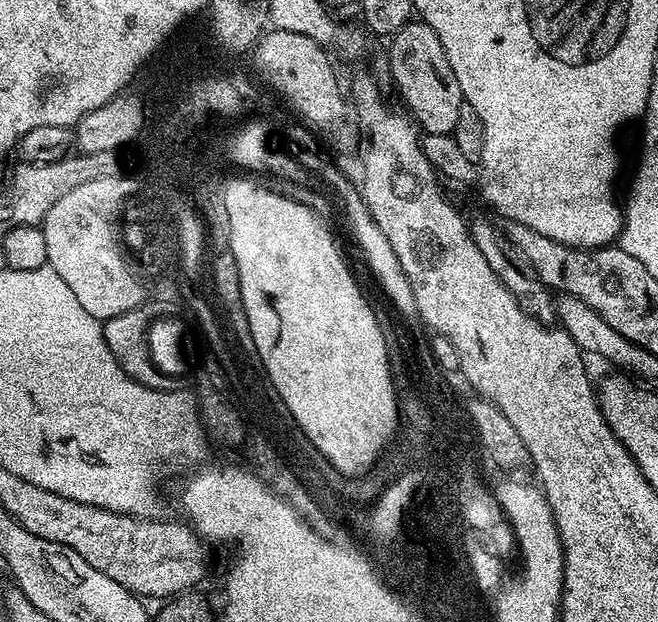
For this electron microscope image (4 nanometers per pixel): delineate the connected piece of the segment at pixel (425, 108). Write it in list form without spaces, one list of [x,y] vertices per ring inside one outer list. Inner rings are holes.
[[[416,18],[402,25],[390,37],[388,48],[388,72],[404,99],[403,107],[410,113],[421,133],[451,136],[454,126],[458,126],[458,114],[464,105],[462,86],[450,70],[448,52],[438,42],[438,34],[430,25]]]

